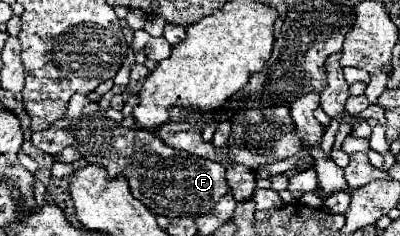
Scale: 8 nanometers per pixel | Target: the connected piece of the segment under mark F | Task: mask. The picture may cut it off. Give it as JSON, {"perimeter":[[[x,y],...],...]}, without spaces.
{"perimeter":[[[76,93],[64,111],[64,117],[48,129],[32,133],[32,143],[48,155],[58,155],[64,147],[74,147],[88,163],[102,165],[108,177],[126,177],[132,195],[142,201],[154,215],[200,217],[210,213],[220,197],[230,193],[226,183],[226,167],[218,161],[192,157],[184,151],[164,145],[152,131],[128,129],[106,115],[88,95]]]}

